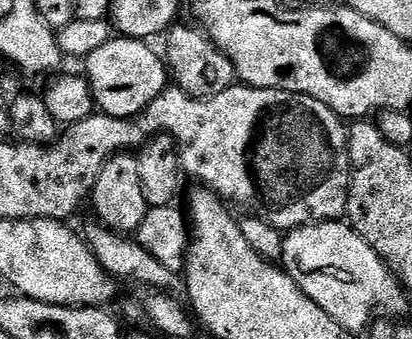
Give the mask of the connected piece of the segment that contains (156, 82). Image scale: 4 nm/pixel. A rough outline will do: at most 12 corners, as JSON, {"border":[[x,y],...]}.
{"border":[[113,36],[83,73],[95,109],[141,114],[169,85],[139,38]]}

